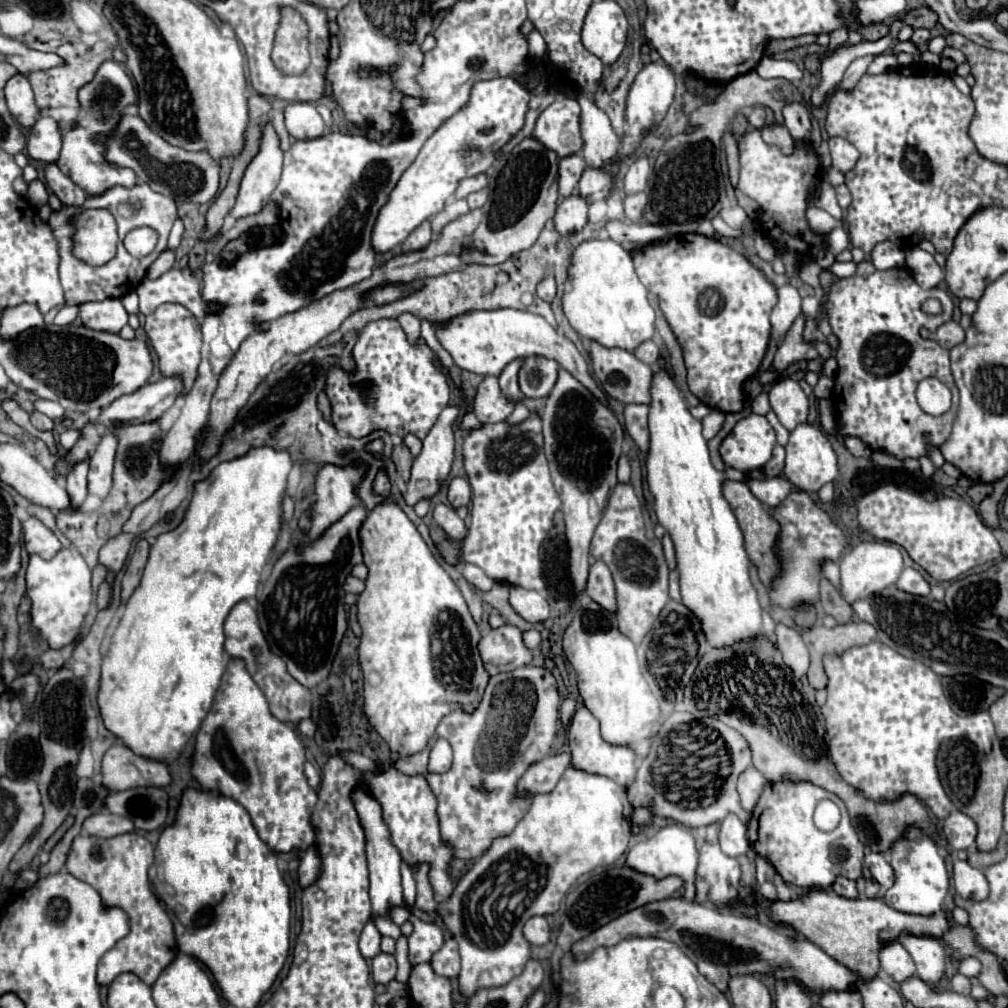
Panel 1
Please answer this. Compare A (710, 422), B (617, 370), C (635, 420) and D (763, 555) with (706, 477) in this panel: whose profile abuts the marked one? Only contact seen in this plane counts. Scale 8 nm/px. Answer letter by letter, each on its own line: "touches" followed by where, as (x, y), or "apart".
A: touches (701, 431)
B: touches (651, 386)
C: touches (648, 430)
D: touches (737, 522)

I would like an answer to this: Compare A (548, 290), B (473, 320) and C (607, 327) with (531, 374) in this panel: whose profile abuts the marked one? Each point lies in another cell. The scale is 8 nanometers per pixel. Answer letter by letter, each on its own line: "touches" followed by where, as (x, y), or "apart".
A: apart
B: touches (544, 356)
C: apart

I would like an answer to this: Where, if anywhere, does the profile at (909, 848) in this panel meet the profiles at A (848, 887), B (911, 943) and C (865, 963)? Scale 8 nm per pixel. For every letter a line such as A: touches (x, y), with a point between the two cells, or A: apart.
A: apart
B: apart
C: touches (907, 912)

